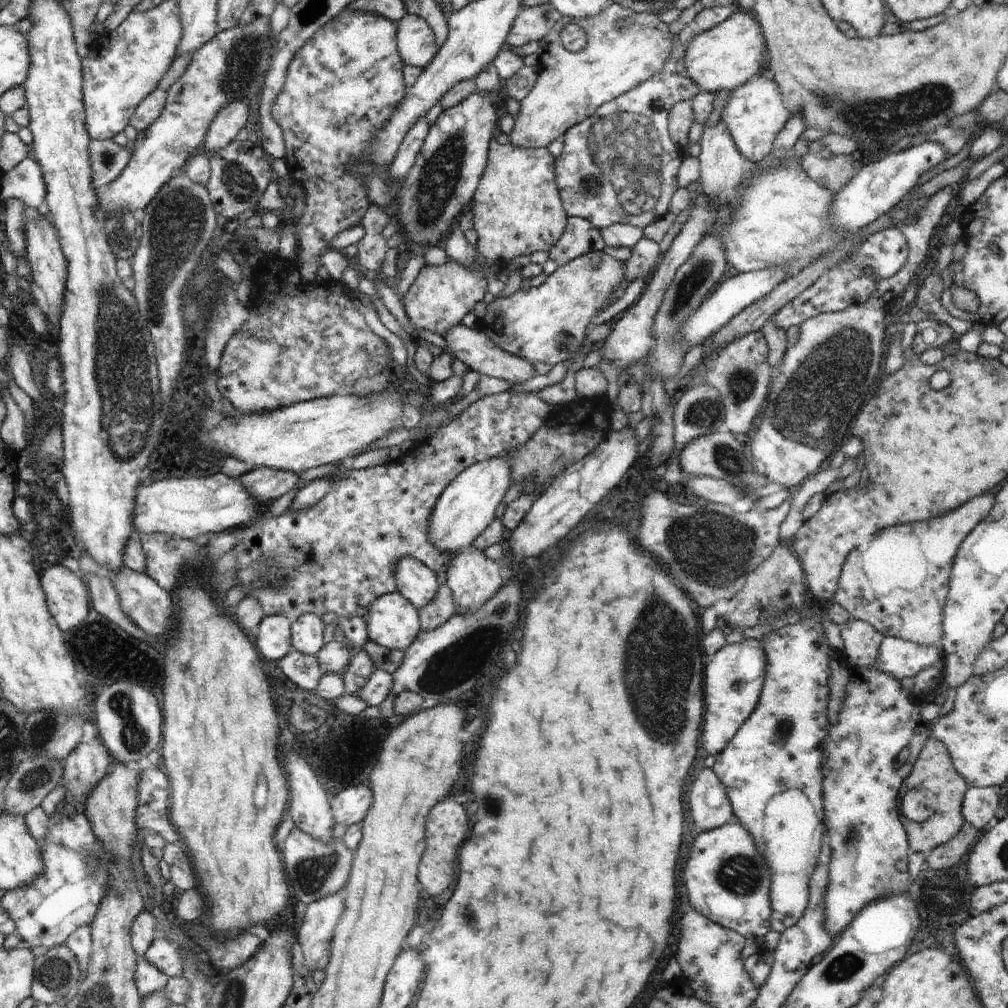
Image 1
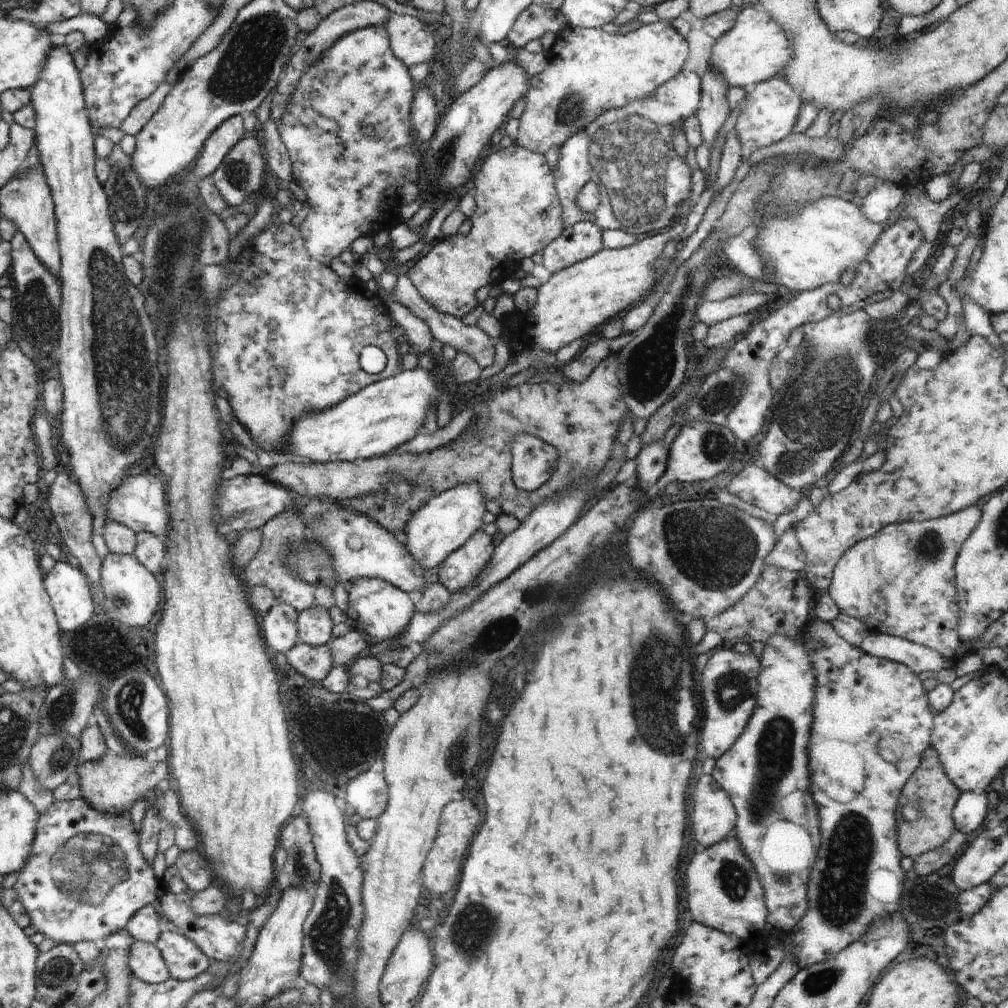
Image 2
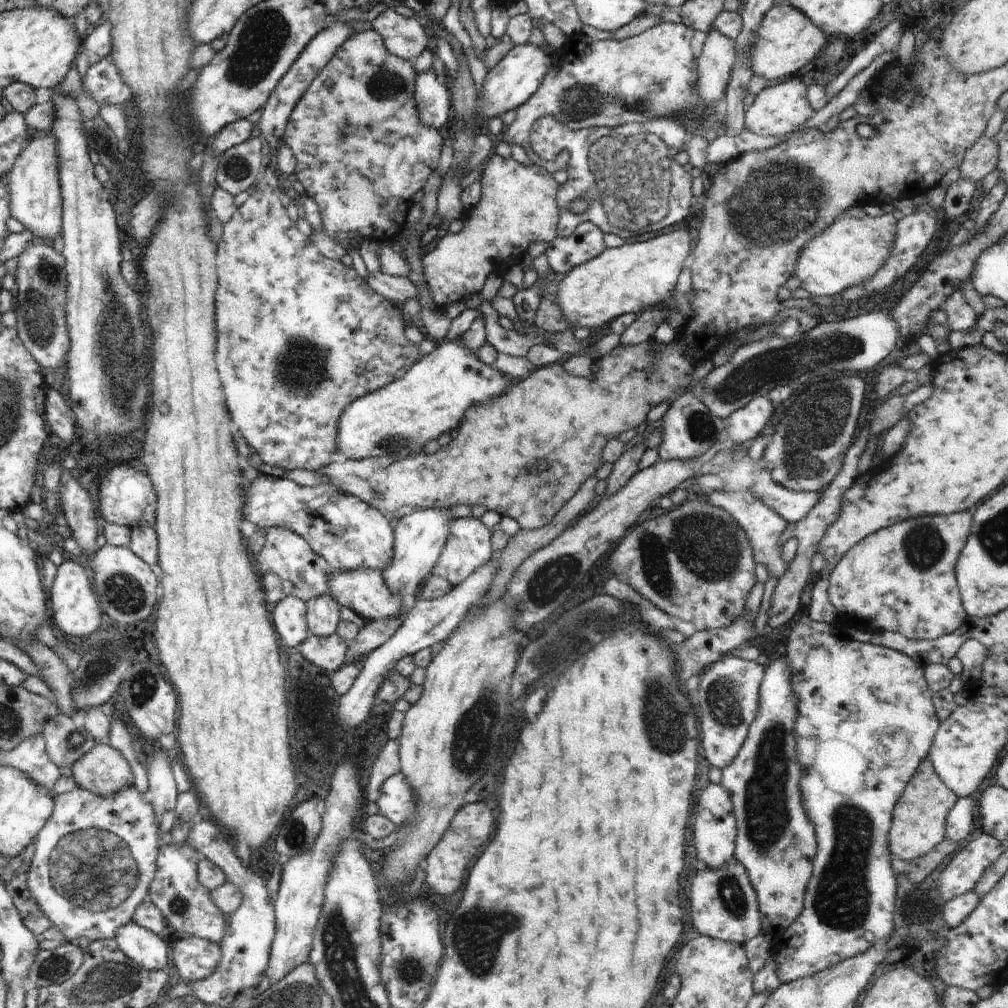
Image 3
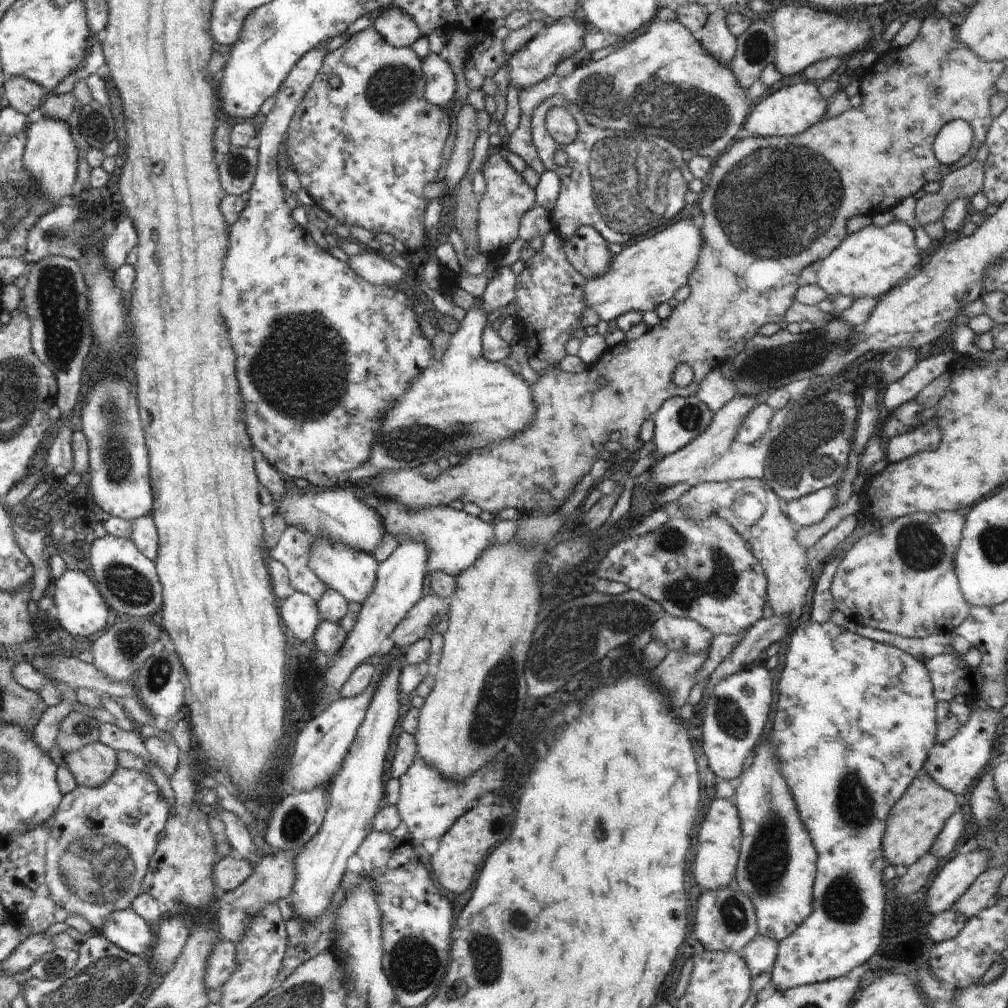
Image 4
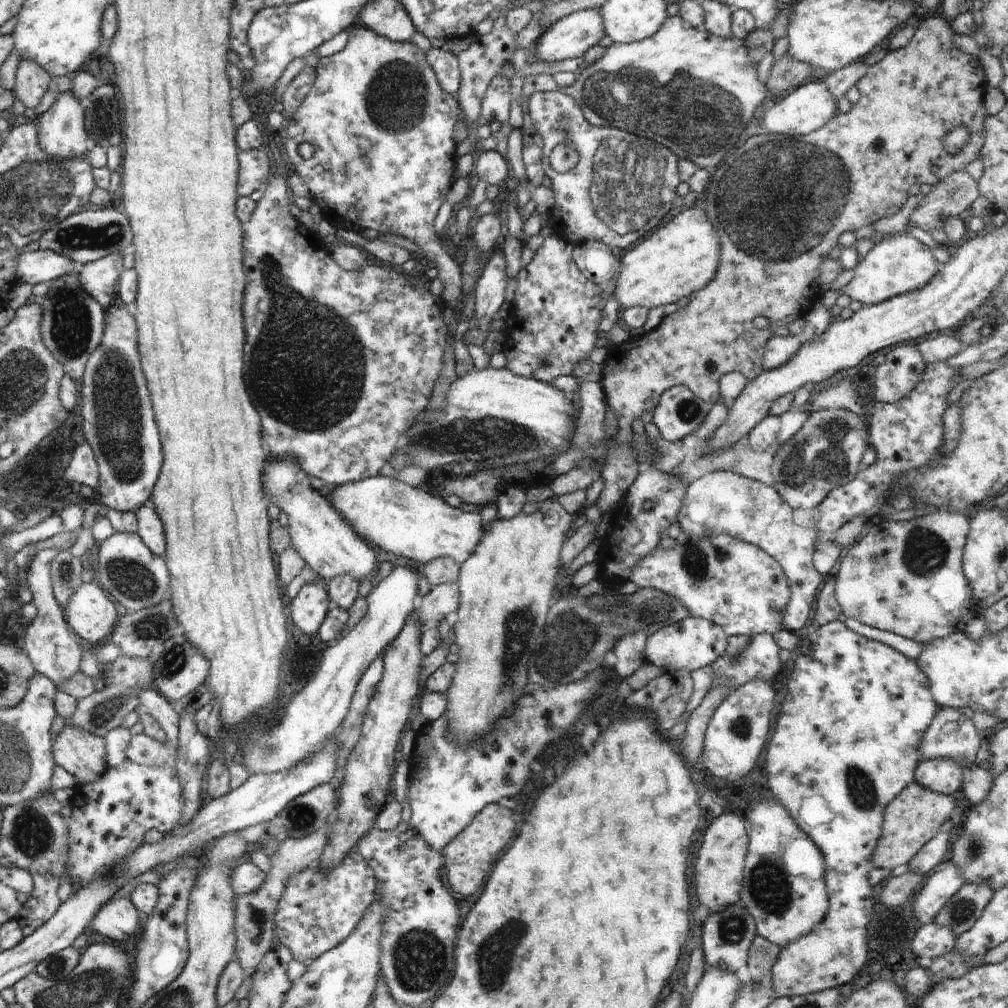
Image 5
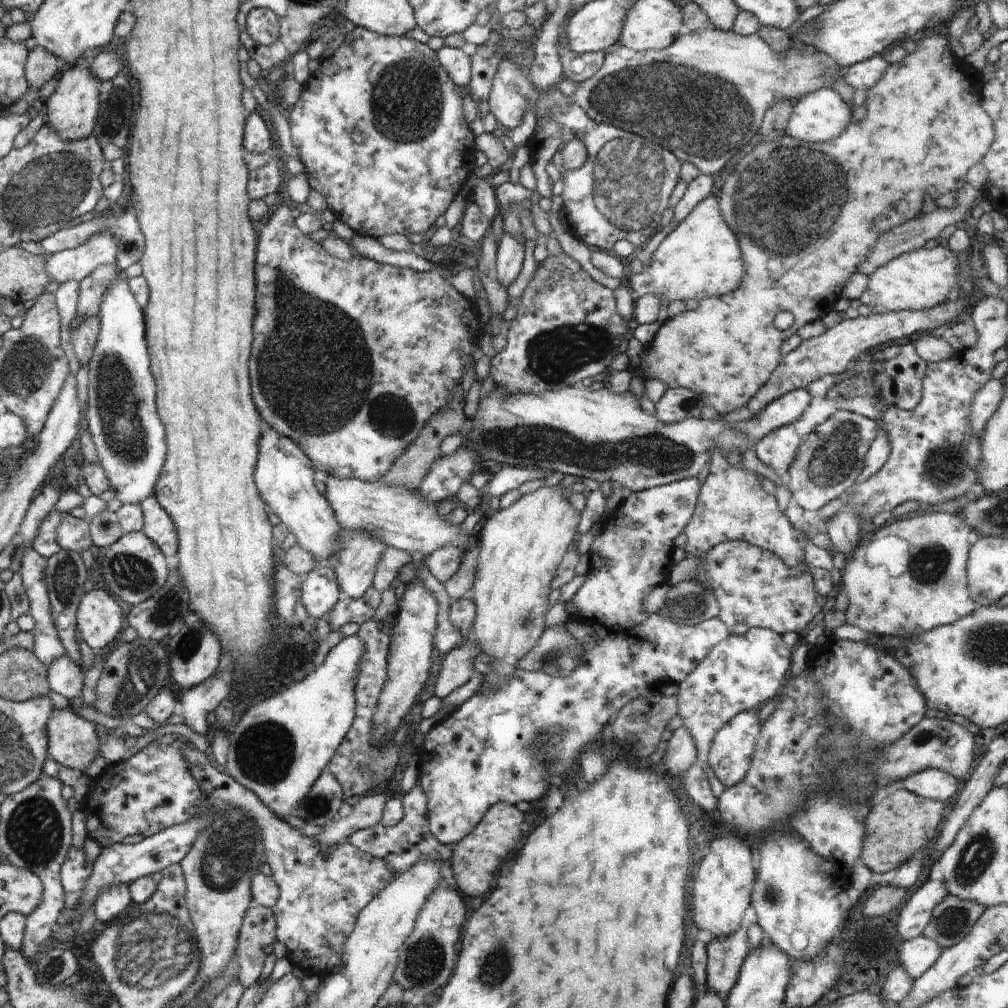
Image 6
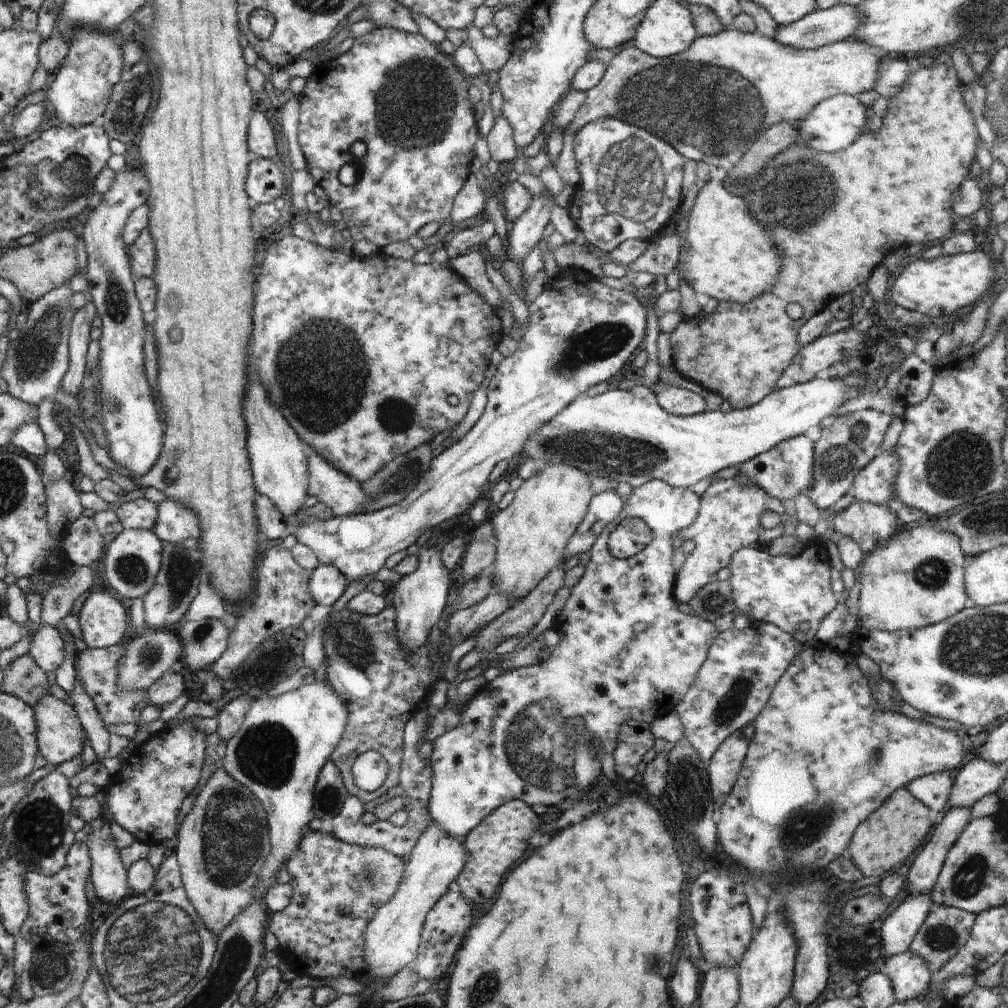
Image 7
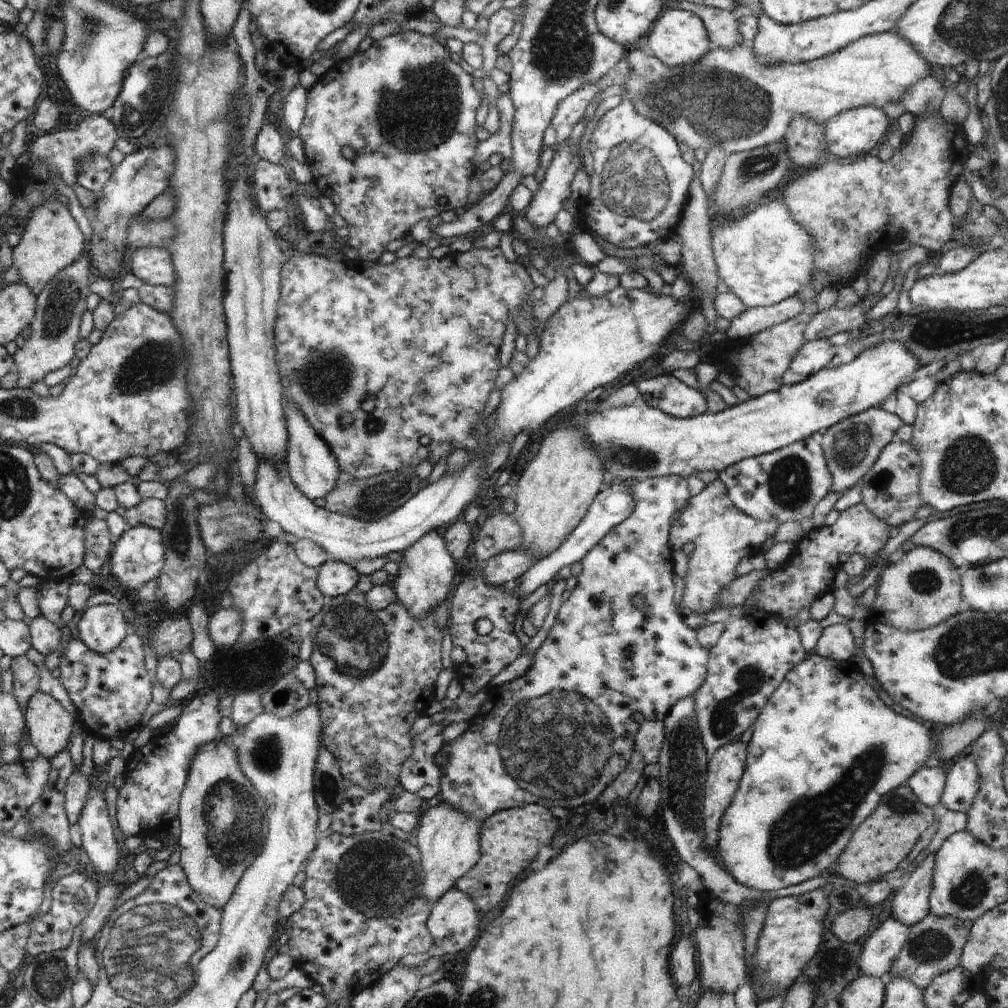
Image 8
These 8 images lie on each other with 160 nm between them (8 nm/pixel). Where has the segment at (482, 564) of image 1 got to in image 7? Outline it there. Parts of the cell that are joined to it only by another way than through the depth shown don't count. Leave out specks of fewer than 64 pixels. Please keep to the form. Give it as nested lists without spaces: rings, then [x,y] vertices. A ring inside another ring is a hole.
[[[308,448],[307,494],[316,496],[333,510],[334,515],[342,516],[358,512],[370,512],[371,499],[362,490],[361,484],[333,467],[324,457]]]

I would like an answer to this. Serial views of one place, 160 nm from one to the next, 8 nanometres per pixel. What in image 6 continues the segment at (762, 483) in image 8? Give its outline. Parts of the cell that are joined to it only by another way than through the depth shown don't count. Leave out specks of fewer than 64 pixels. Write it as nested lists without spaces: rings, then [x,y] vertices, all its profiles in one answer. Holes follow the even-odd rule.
[[[786,425],[759,440],[754,452],[764,466],[785,477],[802,441],[797,430],[792,425]]]

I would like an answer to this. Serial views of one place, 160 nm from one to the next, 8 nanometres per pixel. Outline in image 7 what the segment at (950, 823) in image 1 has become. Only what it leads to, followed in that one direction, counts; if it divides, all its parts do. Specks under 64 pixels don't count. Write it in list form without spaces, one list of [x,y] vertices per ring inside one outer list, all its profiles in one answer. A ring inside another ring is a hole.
[[[906,787],[895,790],[878,810],[858,825],[847,846],[847,855],[864,876],[878,877],[906,865],[932,832],[929,808],[914,798]]]

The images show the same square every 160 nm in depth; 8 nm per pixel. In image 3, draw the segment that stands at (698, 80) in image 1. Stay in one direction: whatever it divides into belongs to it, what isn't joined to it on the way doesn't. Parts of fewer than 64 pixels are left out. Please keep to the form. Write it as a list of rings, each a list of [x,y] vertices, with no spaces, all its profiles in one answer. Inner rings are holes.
[[[780,1],[764,15],[757,30],[757,38],[749,53],[753,74],[764,76],[768,80],[784,80],[787,76],[802,73],[804,69],[814,66],[829,38],[803,12]]]

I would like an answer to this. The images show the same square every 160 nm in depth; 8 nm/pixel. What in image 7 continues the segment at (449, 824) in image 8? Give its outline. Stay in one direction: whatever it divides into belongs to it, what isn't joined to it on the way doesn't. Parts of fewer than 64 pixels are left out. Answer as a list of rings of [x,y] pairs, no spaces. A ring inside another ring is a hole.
[[[431,818],[406,860],[405,873],[396,894],[389,903],[379,908],[364,931],[365,974],[356,980],[367,988],[374,979],[392,978],[401,968],[414,964],[427,914],[438,899],[449,891],[448,886],[458,878],[460,871],[466,866],[466,861],[467,850],[462,840],[452,835],[447,836]]]

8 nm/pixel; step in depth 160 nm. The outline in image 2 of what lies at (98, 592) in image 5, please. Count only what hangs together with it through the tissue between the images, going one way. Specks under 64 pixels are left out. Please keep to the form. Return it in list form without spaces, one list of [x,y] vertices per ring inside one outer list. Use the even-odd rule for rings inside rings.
[[[57,561],[53,569],[48,574],[44,574],[43,583],[50,597],[59,627],[65,633],[72,632],[72,630],[85,625],[92,618],[94,608],[99,608],[94,606],[92,601],[93,591],[87,576],[82,570],[72,567],[69,563]]]

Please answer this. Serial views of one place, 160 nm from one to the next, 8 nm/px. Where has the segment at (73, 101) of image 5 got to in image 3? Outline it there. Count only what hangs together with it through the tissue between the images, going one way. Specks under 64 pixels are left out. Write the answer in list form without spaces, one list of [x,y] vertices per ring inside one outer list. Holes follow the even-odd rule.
[[[32,132],[8,173],[11,216],[31,230],[36,238],[59,242],[63,206],[59,179],[57,138],[52,133]]]

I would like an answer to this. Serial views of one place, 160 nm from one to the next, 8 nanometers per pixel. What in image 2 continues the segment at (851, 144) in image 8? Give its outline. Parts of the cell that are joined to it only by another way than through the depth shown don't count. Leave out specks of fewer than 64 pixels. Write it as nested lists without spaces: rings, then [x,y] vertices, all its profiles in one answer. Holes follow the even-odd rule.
[[[780,75],[745,89],[747,94],[741,101],[742,111],[734,130],[743,146],[744,157],[747,157],[752,151],[769,147],[793,132],[803,98]]]

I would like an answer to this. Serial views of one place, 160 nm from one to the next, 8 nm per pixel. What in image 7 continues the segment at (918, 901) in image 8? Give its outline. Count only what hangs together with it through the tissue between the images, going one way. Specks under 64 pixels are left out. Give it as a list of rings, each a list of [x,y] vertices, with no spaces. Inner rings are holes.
[[[966,807],[948,808],[941,823],[934,825],[927,840],[903,869],[910,884],[908,896],[928,895],[936,886],[947,852],[969,823],[971,810]]]

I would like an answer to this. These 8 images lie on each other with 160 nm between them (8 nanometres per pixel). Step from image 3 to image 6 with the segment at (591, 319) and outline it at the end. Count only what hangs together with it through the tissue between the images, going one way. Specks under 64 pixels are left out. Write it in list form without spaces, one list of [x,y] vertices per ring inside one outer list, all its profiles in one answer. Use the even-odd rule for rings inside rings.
[[[713,194],[701,200],[690,214],[658,246],[651,266],[627,276],[626,284],[635,298],[653,294],[661,300],[702,300],[730,294],[743,281],[745,264],[739,238],[724,220],[719,198]]]

